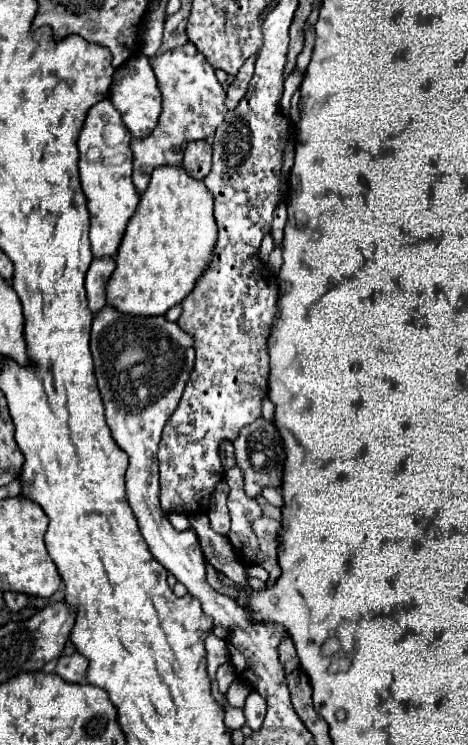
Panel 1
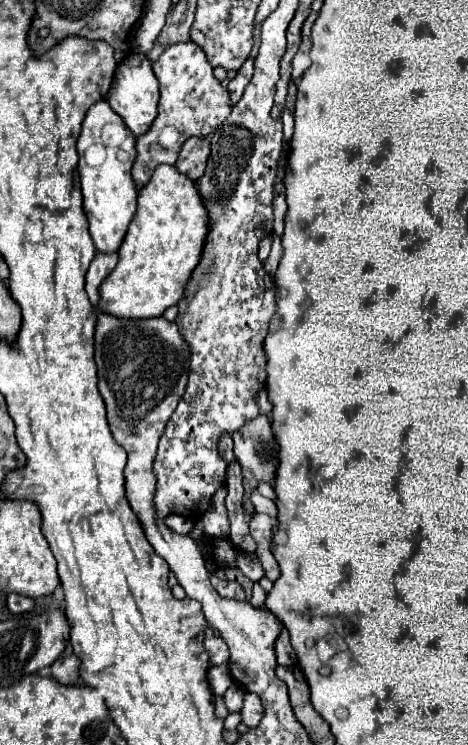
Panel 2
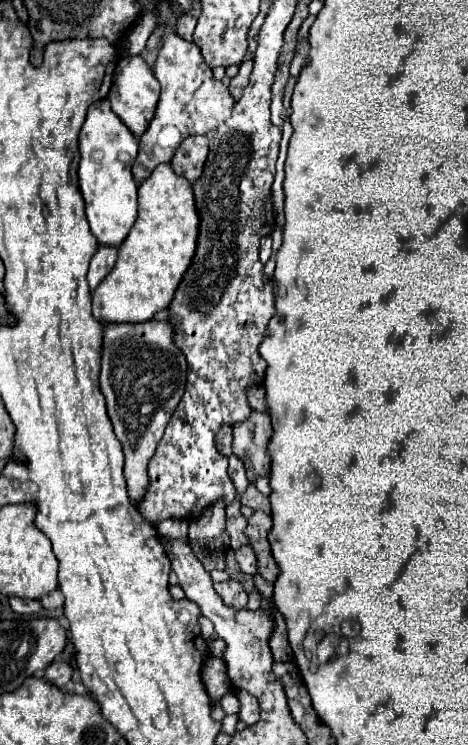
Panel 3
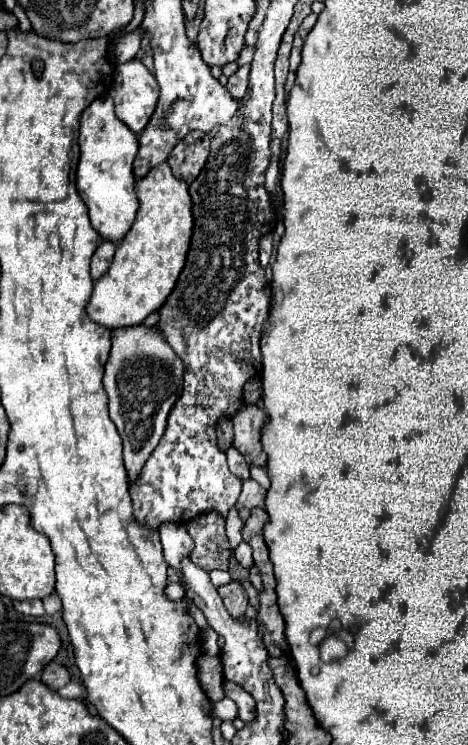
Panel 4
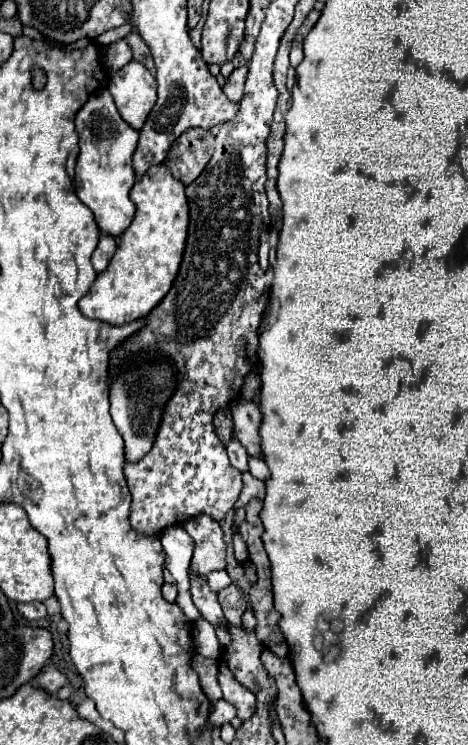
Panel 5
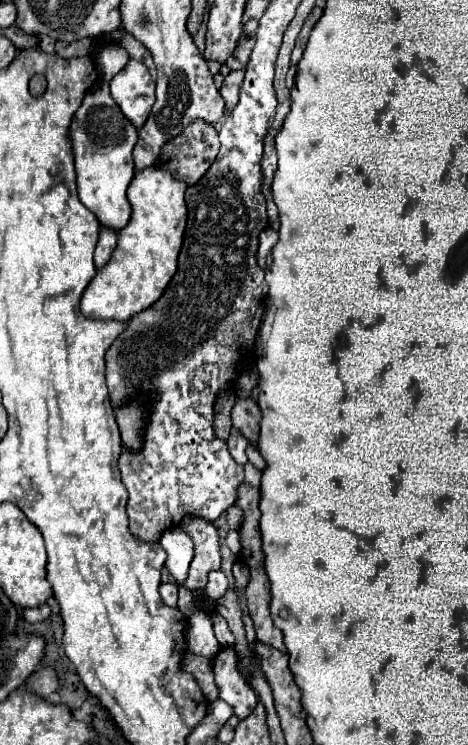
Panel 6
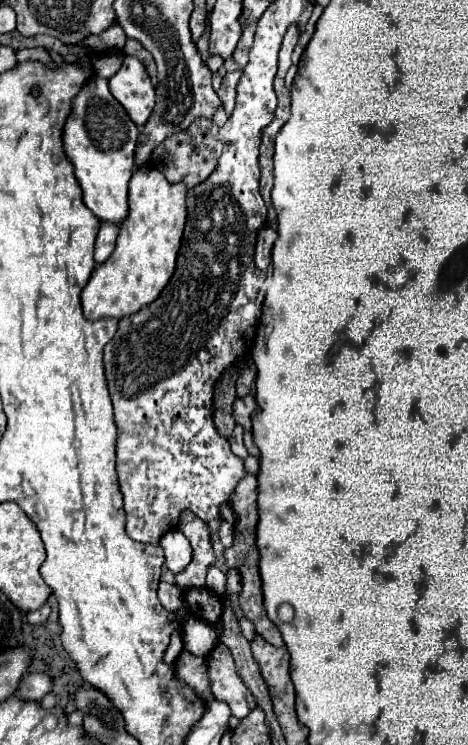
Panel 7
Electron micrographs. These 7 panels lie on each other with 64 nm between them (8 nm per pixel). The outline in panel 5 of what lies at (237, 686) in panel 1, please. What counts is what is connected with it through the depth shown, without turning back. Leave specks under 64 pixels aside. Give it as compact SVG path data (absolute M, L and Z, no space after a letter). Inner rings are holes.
M218 700L216 704L212 704L212 712L208 718L208 728L220 728L224 722L230 722L236 716L236 708L232 704L228 704L226 700Z

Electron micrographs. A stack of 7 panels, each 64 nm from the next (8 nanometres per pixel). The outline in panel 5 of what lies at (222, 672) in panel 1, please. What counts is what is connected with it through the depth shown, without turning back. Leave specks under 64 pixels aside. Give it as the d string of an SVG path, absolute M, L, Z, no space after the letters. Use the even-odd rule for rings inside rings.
M196 654L190 662L190 666L194 668L194 672L198 674L200 678L200 684L202 684L202 690L204 694L210 698L210 702L216 702L222 698L222 692L220 692L220 686L218 686L218 660L210 660L210 658L204 658L200 654Z

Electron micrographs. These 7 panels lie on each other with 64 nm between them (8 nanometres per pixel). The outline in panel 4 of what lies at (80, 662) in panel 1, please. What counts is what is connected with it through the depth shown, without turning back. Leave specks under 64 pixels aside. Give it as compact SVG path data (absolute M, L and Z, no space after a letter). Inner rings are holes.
M54 660L54 662L50 662L50 664L42 670L40 680L42 680L48 688L52 688L52 690L60 690L62 686L66 686L66 684L70 682L70 676L68 676L68 670Z

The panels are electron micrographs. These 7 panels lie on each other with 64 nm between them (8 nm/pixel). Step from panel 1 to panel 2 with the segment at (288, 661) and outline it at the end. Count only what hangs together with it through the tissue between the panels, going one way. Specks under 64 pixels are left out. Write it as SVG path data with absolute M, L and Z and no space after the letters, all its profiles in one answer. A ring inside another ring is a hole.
M282 628L278 640L276 640L276 658L278 664L282 666L292 666L296 662L296 654L292 658L292 646L290 646L290 638L288 638L288 630Z

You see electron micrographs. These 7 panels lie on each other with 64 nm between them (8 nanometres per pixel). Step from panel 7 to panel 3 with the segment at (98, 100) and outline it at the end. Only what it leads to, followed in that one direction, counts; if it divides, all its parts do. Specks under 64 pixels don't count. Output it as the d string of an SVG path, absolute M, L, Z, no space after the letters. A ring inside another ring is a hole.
M98 100L88 108L86 122L80 130L80 168L78 184L86 202L86 216L92 234L104 246L118 246L136 222L138 196L132 178L132 164L138 154L138 140L112 112L110 100Z

